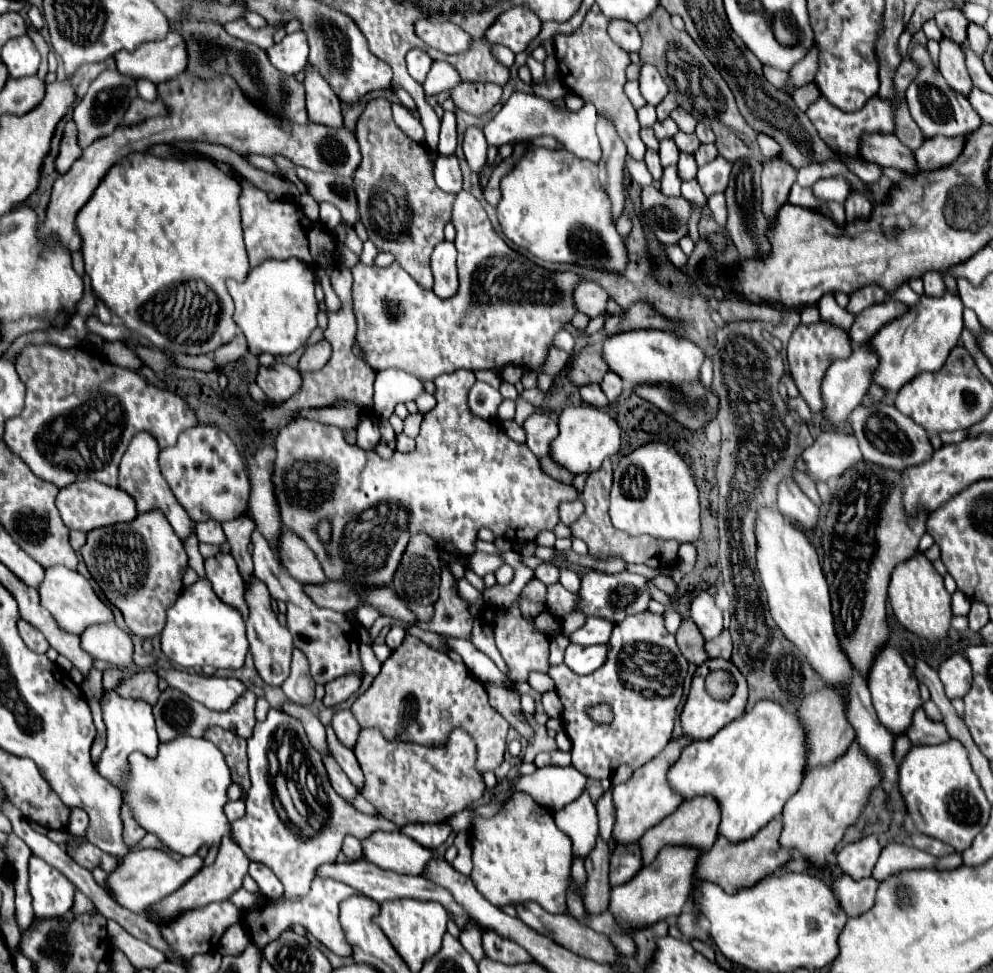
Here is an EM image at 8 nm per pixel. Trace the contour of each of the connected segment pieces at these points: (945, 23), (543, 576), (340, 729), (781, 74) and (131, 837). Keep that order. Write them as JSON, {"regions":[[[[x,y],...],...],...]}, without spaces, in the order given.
{"regions":[[[[946,9],[946,11],[938,11],[934,17],[938,29],[942,31],[942,35],[954,39],[956,43],[966,43],[966,27],[968,27],[968,19],[964,17],[964,13],[960,9]]],[[[542,563],[542,565],[538,565],[536,571],[534,571],[534,577],[540,579],[542,583],[546,583],[546,585],[558,583],[558,575],[560,575],[560,571],[558,571],[558,567],[554,567],[552,563]]],[[[348,709],[336,711],[336,715],[332,717],[332,727],[334,727],[338,739],[340,739],[346,747],[352,749],[354,743],[356,743],[358,731],[360,731],[360,725],[358,725],[358,721],[354,721],[352,711],[348,711]]],[[[764,67],[764,75],[766,75],[766,79],[774,85],[774,87],[778,87],[778,89],[782,89],[782,87],[786,87],[786,81],[788,81],[788,71],[778,71],[778,69],[772,69],[772,67]]],[[[122,807],[120,809],[120,813],[122,813],[122,823],[124,823],[124,841],[126,841],[126,845],[134,845],[134,843],[138,843],[146,833],[144,833],[144,829],[132,819],[132,815],[130,815],[130,809],[126,809],[126,807]]]]}

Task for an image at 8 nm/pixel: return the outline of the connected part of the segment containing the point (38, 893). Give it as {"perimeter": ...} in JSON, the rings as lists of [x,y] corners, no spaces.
{"perimeter":[[[30,857],[30,893],[38,919],[64,917],[72,907],[74,885],[40,857]]]}

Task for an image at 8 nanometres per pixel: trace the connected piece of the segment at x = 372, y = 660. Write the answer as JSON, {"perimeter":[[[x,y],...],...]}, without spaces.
{"perimeter":[[[360,643],[360,661],[362,661],[362,669],[364,669],[368,675],[372,675],[372,677],[378,675],[382,663],[374,657],[370,645],[366,645],[366,643]]]}

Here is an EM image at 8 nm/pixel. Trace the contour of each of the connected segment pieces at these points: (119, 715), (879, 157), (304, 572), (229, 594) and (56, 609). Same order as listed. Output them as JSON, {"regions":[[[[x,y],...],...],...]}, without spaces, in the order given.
{"regions":[[[[114,689],[104,693],[100,705],[102,705],[104,723],[108,727],[108,743],[96,765],[96,771],[118,787],[118,781],[122,781],[122,773],[126,769],[126,759],[132,751],[140,751],[148,757],[156,757],[156,753],[158,753],[158,735],[154,729],[152,707],[146,701],[122,699]]],[[[866,135],[862,139],[860,155],[866,161],[878,163],[882,167],[894,167],[902,173],[922,173],[918,165],[914,165],[914,155],[898,137],[894,135]]],[[[282,533],[280,559],[288,573],[302,585],[320,585],[328,579],[324,577],[322,565],[318,565],[318,557],[314,557],[314,551],[296,533]]],[[[218,553],[210,559],[206,559],[204,567],[206,567],[206,577],[210,579],[216,595],[224,603],[238,607],[238,611],[246,617],[248,607],[244,601],[244,581],[238,573],[234,557],[230,553]]],[[[62,565],[46,569],[46,577],[44,577],[42,585],[38,587],[38,593],[40,593],[40,603],[52,613],[58,627],[66,629],[66,633],[82,635],[82,629],[88,629],[90,625],[114,621],[112,609],[96,595],[90,581],[84,575],[80,575],[78,571],[70,571]]]]}

